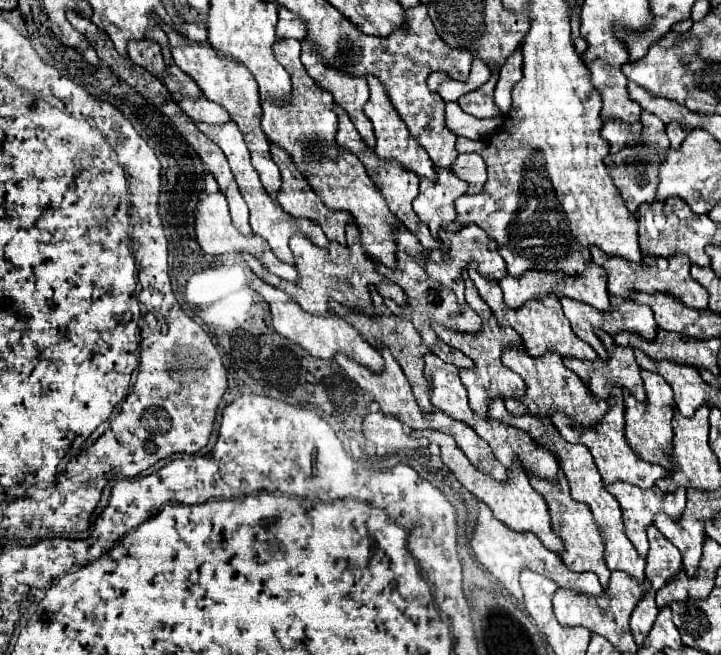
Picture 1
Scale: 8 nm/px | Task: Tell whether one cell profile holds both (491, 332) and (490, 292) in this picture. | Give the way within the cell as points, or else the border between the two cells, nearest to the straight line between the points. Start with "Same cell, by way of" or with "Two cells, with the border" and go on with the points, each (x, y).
Two cells, with the border (474, 282), (480, 297), (492, 308), (492, 313), (494, 313), (494, 317), (499, 321), (499, 324), (504, 327), (511, 327)

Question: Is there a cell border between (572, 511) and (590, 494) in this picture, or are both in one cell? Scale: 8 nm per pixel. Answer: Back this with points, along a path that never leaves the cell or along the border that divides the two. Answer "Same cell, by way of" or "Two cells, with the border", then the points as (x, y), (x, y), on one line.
Two cells, with the border (559, 468), (562, 468), (566, 474), (571, 496), (576, 501), (585, 503), (591, 509), (593, 520), (596, 522), (605, 545), (604, 561), (611, 572)

